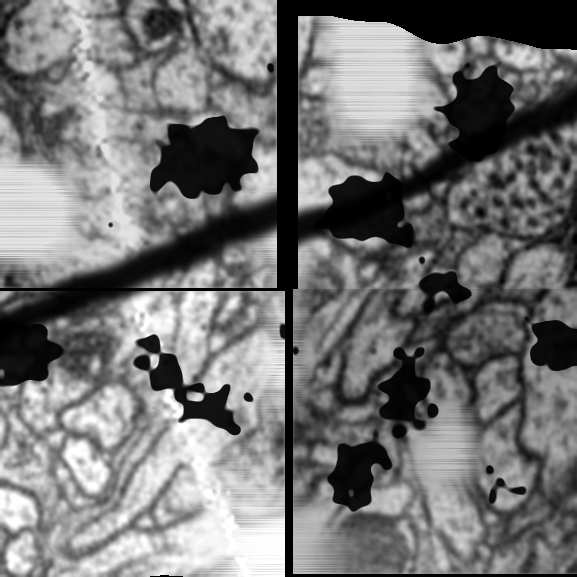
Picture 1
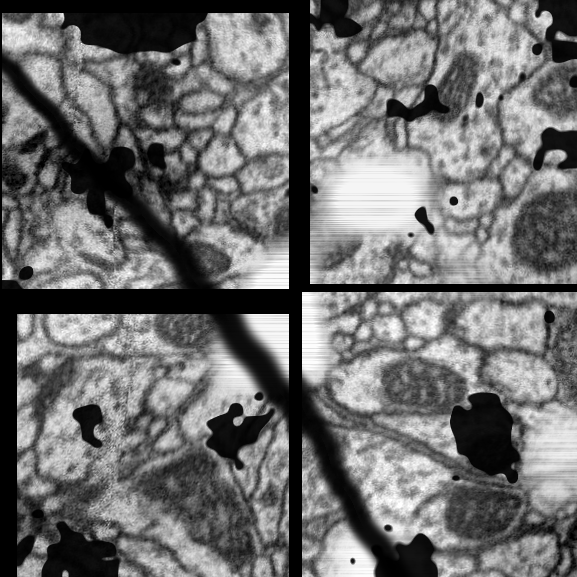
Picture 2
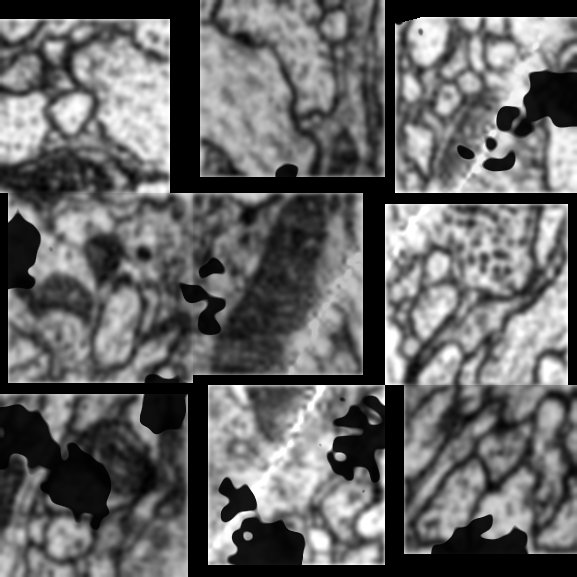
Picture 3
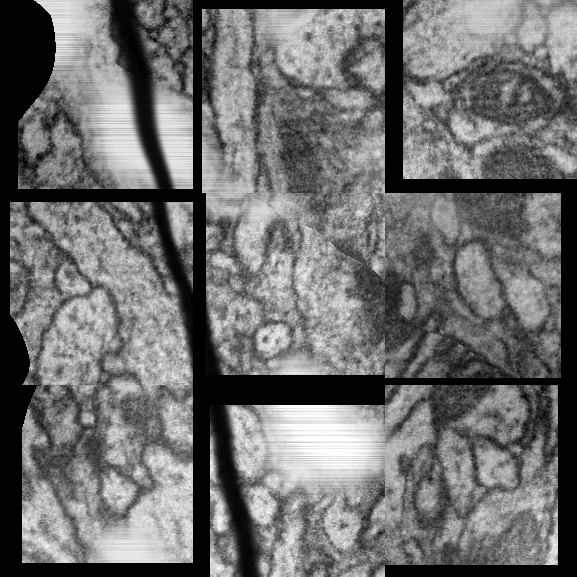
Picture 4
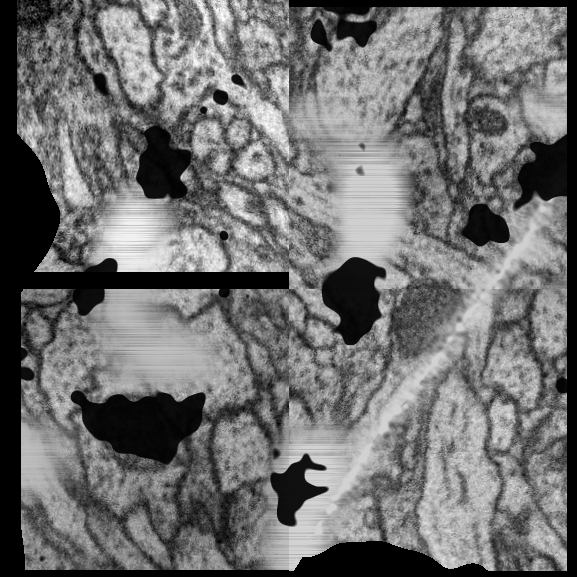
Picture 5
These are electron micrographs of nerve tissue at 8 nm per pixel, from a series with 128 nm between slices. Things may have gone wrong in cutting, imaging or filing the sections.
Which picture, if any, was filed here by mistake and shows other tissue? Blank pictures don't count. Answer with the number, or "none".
2

